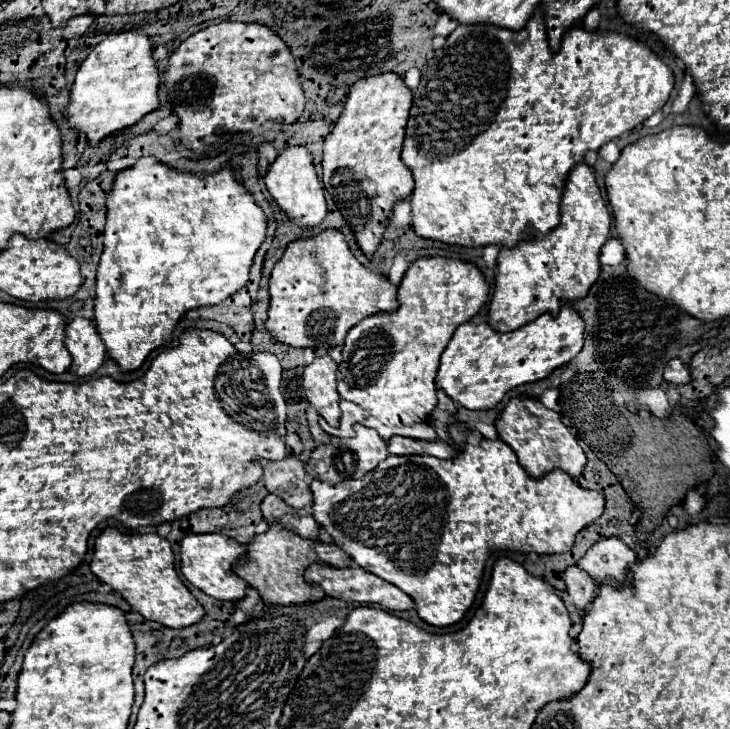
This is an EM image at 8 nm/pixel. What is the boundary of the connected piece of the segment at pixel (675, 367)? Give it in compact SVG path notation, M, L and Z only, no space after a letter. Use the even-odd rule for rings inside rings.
M670 360L668 362L668 366L666 366L666 370L664 370L664 378L666 378L666 382L670 382L670 384L688 384L690 380L692 380L692 376L690 376L690 370L680 362L680 360Z

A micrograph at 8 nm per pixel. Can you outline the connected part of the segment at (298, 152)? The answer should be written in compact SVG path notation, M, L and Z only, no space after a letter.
M290 146L286 148L270 166L270 170L264 176L266 190L270 192L270 198L280 206L280 210L286 214L286 218L300 226L300 228L314 228L318 226L326 216L326 200L324 190L320 186L320 180L316 176L316 168L312 164L312 156L304 146Z

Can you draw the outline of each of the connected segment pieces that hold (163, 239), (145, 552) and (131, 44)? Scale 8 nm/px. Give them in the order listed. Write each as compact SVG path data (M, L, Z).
M152 156L140 158L136 166L116 176L106 204L108 222L104 230L104 250L98 262L94 326L108 356L122 372L132 372L144 364L154 348L172 340L172 332L184 312L220 304L232 296L232 292L246 286L252 258L266 236L266 214L254 204L244 184L234 180L230 166L218 174L198 178L188 172L172 170Z
M106 528L98 538L94 546L94 558L90 562L92 574L108 584L114 592L118 592L130 606L136 610L144 620L158 622L166 628L186 628L202 620L204 608L198 604L198 600L188 592L184 582L180 580L176 568L174 568L174 554L170 548L170 542L156 532L146 532L146 534L130 534L130 532L120 532L116 528Z
M136 30L108 34L80 64L70 90L70 104L64 110L68 126L86 138L90 146L100 144L110 134L134 126L158 108L160 74L152 58L152 42Z

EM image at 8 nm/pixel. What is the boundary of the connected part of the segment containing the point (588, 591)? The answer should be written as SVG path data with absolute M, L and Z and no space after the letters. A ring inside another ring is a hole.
M572 566L566 570L564 582L566 582L566 592L572 598L574 608L576 610L588 610L590 602L594 600L596 590L598 590L596 582L588 580L588 576L584 576L584 572L580 572L578 566Z

